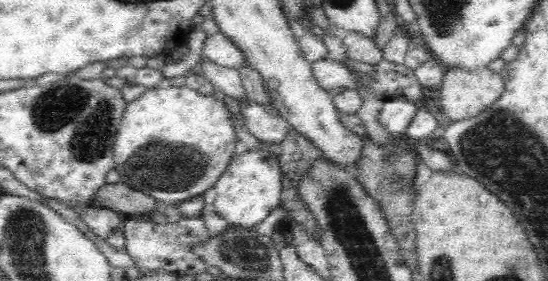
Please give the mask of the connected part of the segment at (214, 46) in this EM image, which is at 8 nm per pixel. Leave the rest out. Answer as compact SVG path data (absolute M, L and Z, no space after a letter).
M222 32L205 39L202 56L225 68L238 69L248 65L242 52Z

